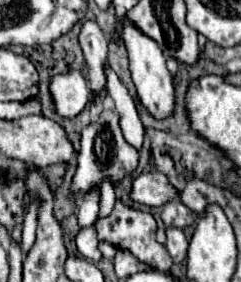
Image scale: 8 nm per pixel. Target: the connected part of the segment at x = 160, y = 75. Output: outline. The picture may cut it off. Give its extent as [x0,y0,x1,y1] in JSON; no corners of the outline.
[119,16,175,118]

